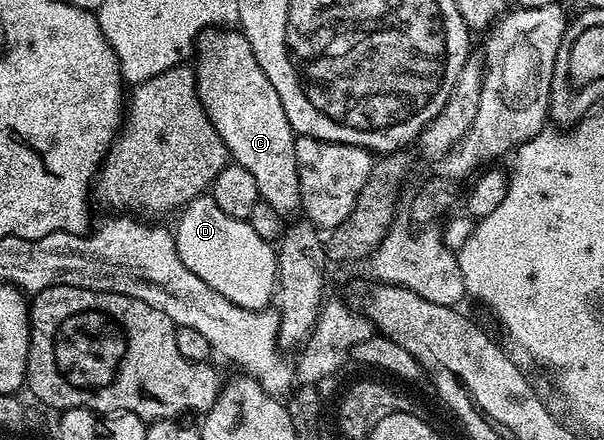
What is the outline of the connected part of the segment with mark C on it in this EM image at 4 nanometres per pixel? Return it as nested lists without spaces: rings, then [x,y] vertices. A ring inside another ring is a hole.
[[[209,27],[198,35],[192,66],[198,80],[198,96],[208,117],[216,133],[220,133],[231,160],[256,177],[259,200],[272,205],[283,217],[297,212],[302,198],[296,169],[296,136],[284,105],[280,105],[280,93],[264,77],[264,69],[260,69],[260,61],[256,61],[246,36],[238,29]]]

